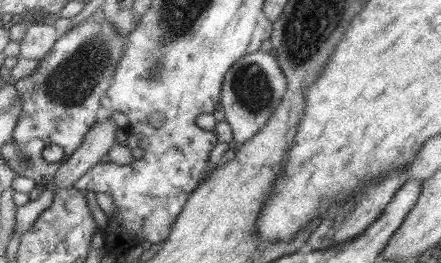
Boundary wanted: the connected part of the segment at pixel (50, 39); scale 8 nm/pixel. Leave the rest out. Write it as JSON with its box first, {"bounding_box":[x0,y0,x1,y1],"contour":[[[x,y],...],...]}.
{"bounding_box":[17,22,57,59],"contour":[[[31,22],[18,41],[17,58],[41,59],[51,49],[57,39],[53,25]]]}

